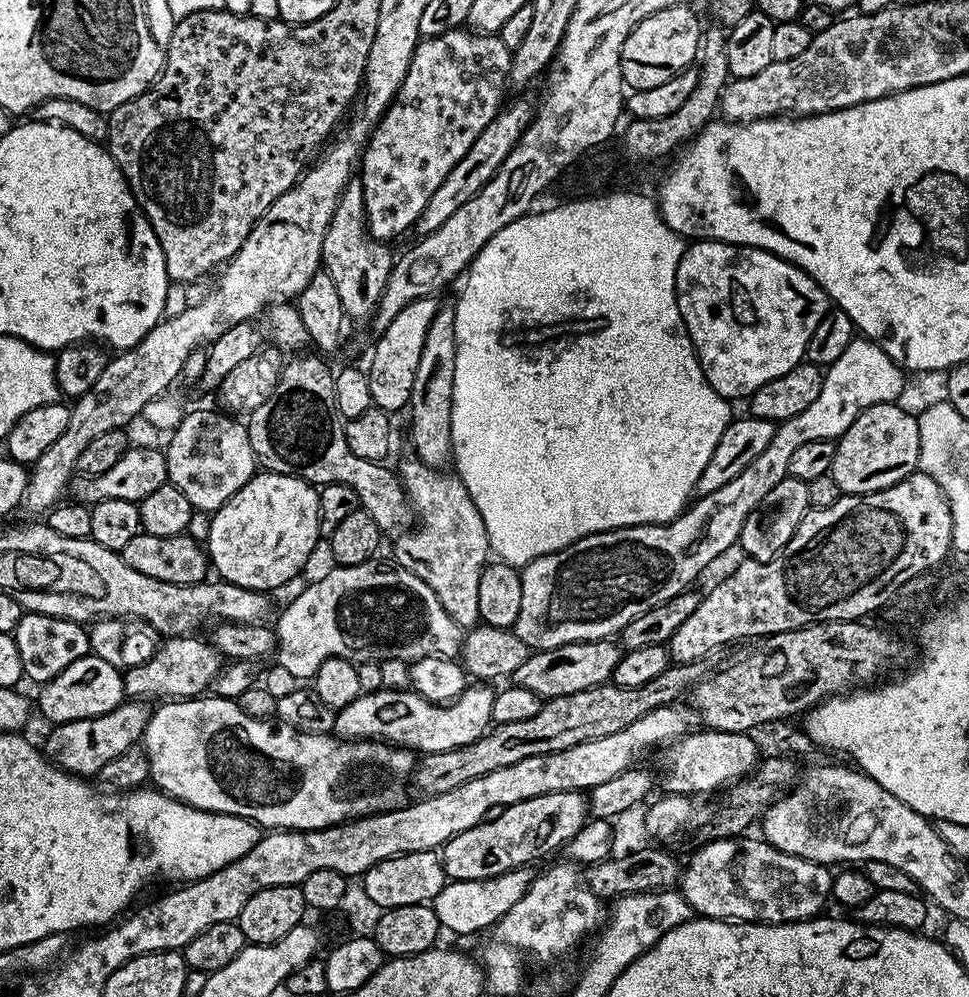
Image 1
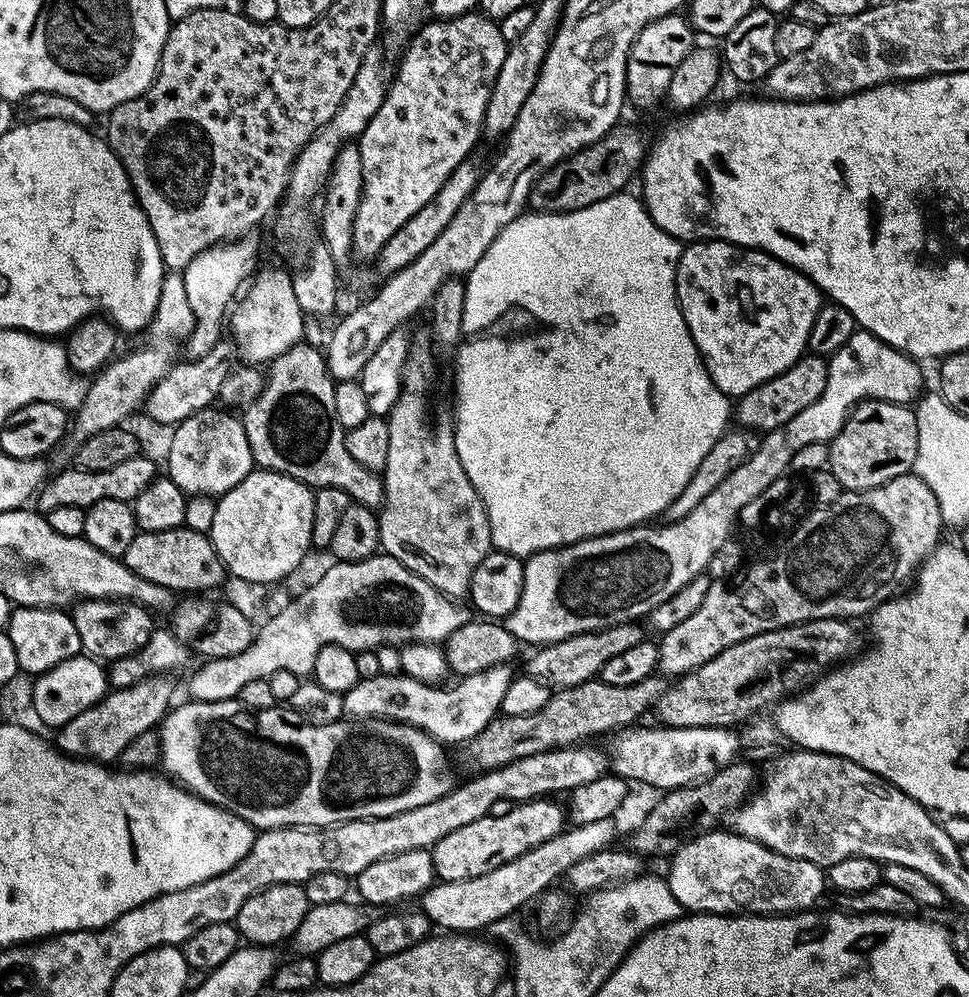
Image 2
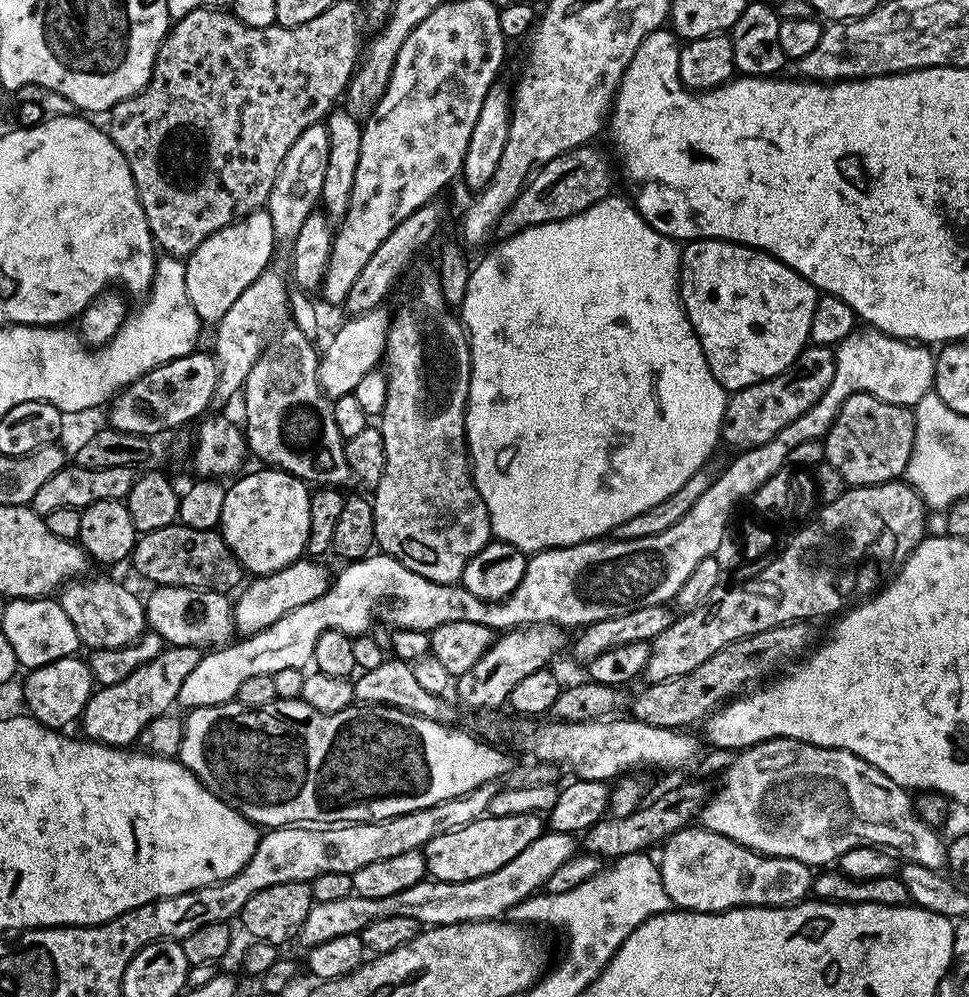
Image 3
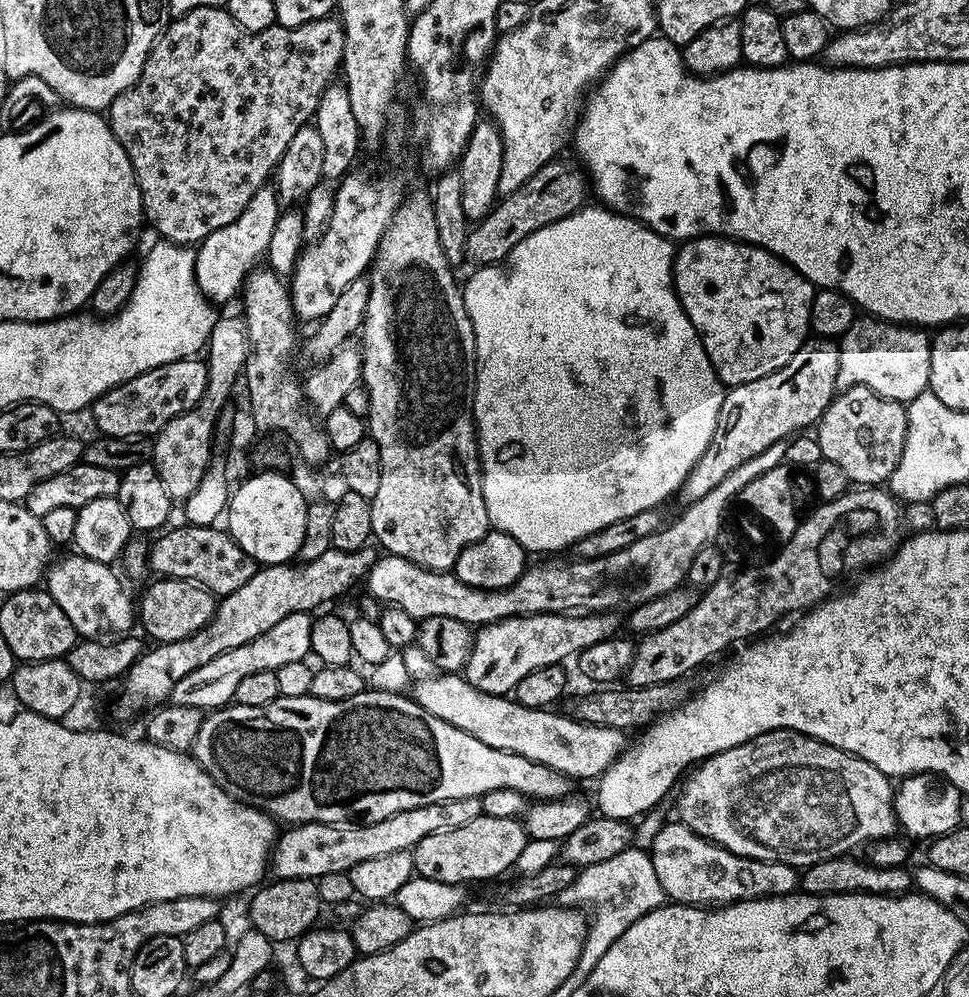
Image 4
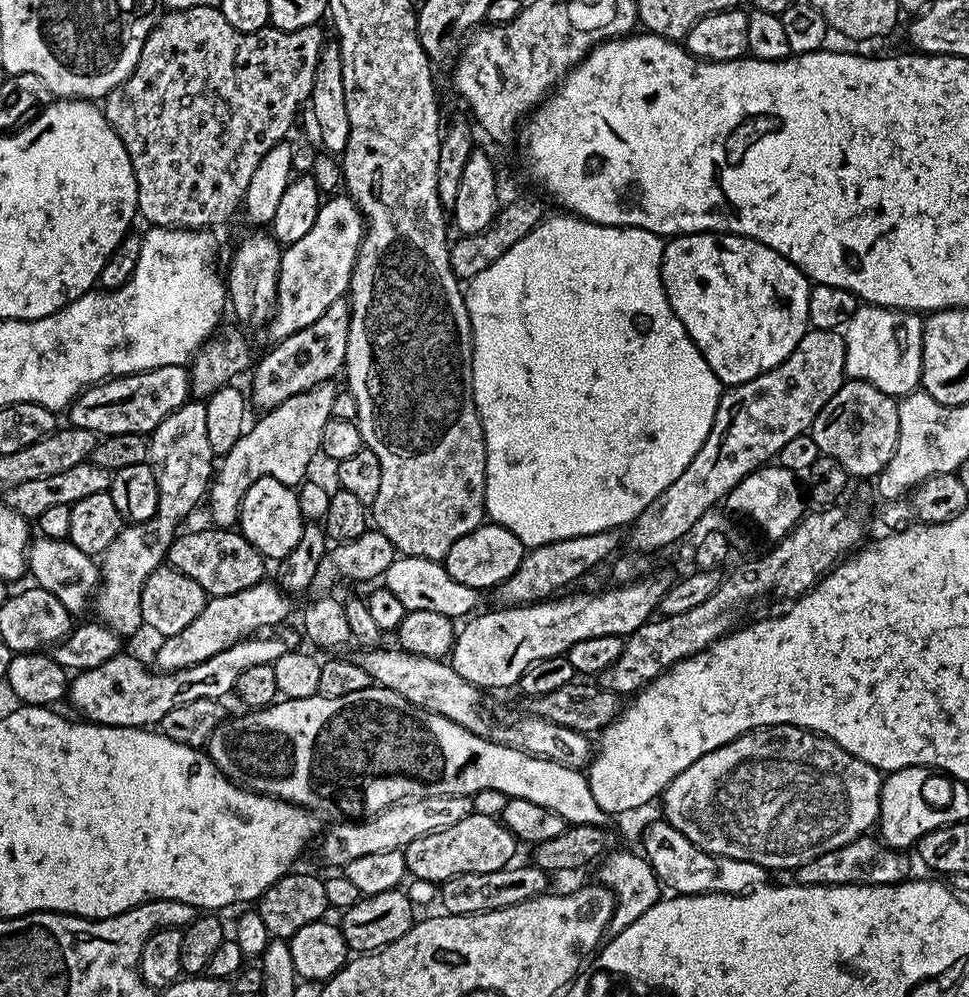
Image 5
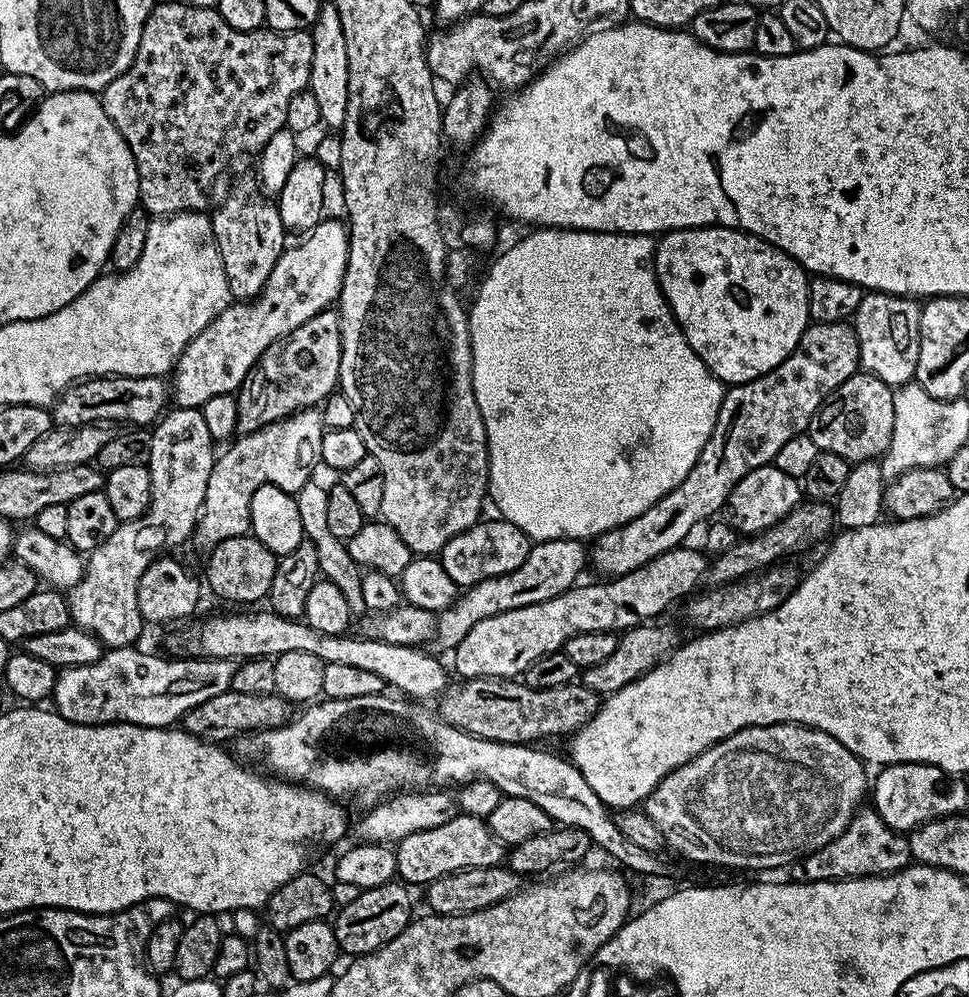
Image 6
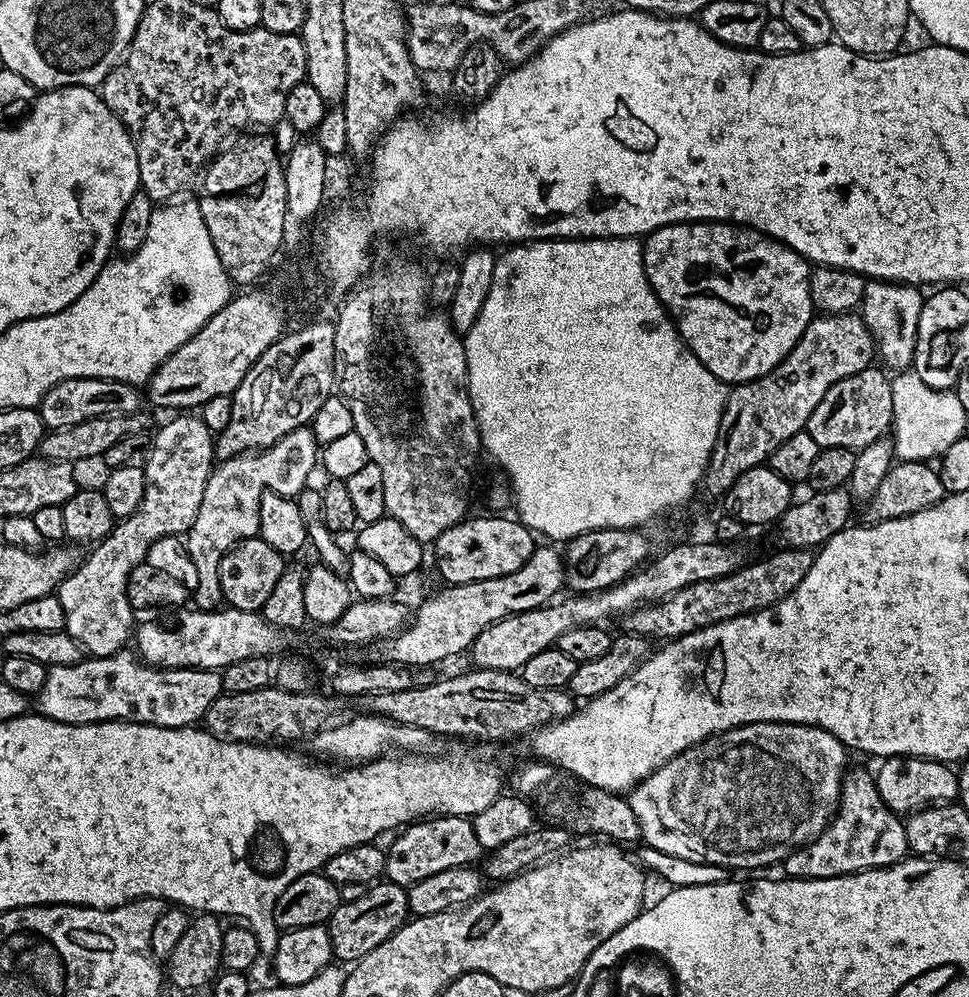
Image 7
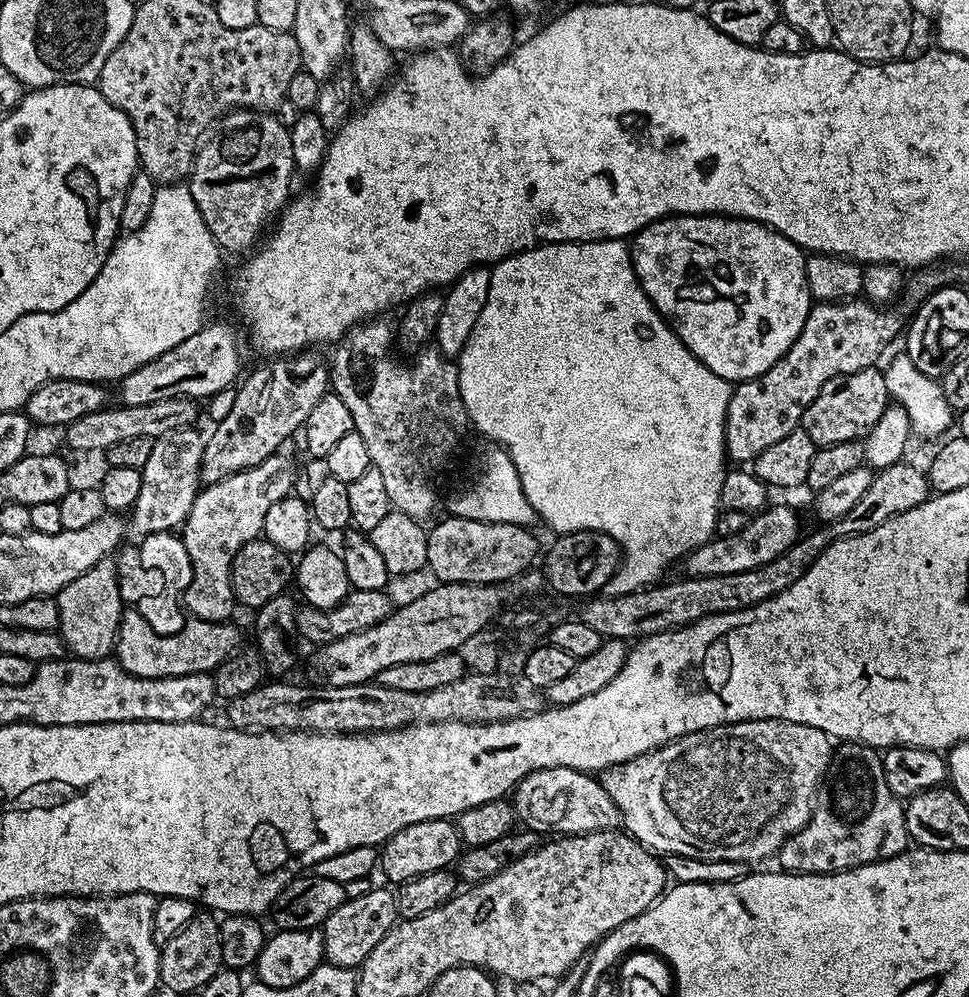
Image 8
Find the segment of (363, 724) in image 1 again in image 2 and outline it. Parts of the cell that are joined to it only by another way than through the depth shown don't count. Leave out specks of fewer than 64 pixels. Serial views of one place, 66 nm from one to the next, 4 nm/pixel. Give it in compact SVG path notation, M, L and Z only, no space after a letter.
M496 664L490 670L482 670L478 674L461 676L453 688L444 689L444 686L423 684L414 678L403 674L381 674L374 678L359 680L349 692L343 693L344 711L349 717L358 720L374 720L387 718L397 720L399 724L409 724L421 728L435 740L445 746L457 744L463 746L472 740L491 720L496 719L502 706L502 698L506 694L506 686L510 686L514 672L508 664Z

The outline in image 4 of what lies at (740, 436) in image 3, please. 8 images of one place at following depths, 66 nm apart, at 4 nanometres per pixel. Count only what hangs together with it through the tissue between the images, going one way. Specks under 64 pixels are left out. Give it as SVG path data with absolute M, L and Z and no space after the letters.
M809 338L794 358L786 362L786 366L762 378L754 378L754 382L729 387L724 394L722 410L718 410L710 446L706 446L702 458L698 458L684 480L682 496L685 496L685 501L691 502L710 494L710 490L714 490L714 486L730 474L730 470L762 454L766 446L774 446L774 442L787 441L811 429L838 391L839 357L840 350L835 339Z

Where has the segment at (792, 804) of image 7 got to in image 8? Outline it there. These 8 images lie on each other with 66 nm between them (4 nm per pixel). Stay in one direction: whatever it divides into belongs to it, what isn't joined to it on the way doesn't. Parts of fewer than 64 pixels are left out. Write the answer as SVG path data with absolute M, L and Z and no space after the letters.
M747 720L737 724L723 724L717 728L707 728L701 732L691 732L669 744L656 748L645 756L631 760L626 764L613 764L611 768L599 773L600 784L618 806L623 831L633 836L638 843L657 854L671 854L673 856L689 856L699 860L764 860L767 856L775 857L780 848L795 834L806 826L812 817L814 801L821 791L822 781L828 775L828 764L832 761L834 744L830 737L814 726L802 726L798 722L785 720Z

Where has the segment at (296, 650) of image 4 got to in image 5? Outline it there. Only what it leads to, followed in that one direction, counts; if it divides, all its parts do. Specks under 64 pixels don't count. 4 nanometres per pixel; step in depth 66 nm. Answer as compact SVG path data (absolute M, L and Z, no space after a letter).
M245 638L206 662L198 662L177 672L161 672L147 668L140 660L121 654L110 662L102 662L94 670L77 672L71 677L67 699L81 712L85 721L115 728L148 728L159 725L164 714L195 699L221 699L235 689L238 674L250 666L274 664L283 656L286 645L280 640Z

